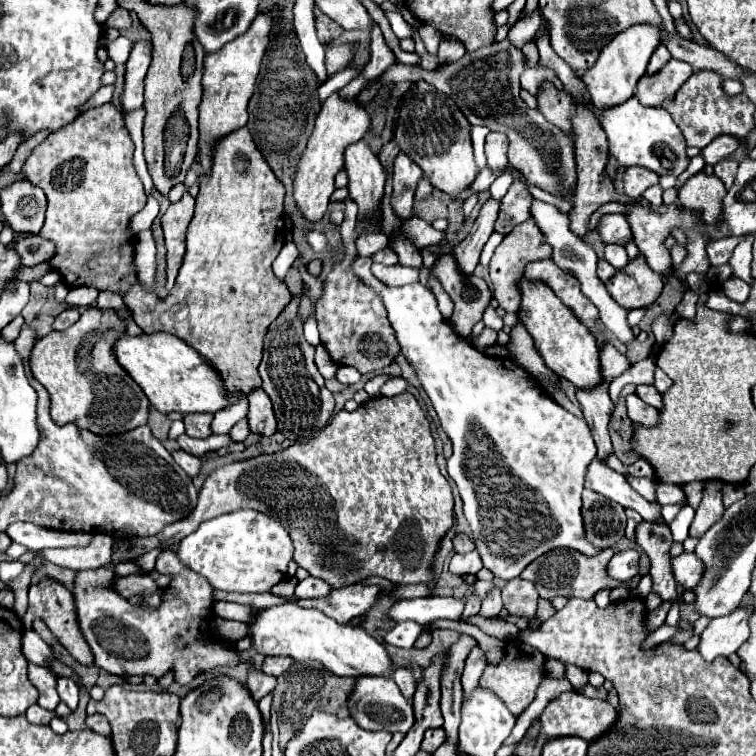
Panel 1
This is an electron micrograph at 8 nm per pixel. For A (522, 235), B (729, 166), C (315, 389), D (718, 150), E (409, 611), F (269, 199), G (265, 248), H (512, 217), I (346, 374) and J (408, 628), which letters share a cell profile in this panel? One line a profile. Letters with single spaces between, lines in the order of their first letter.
A
B
C
D
E
F G
H
I
J

